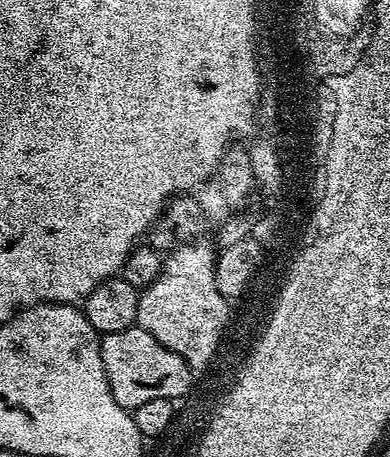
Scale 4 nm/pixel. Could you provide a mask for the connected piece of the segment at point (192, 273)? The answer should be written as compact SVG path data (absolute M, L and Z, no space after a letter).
M173 229L169 239L171 253L163 256L163 268L155 281L140 291L135 322L153 334L161 346L169 346L169 350L181 353L192 364L203 366L212 359L223 323L227 323L233 314L230 292L219 278L224 237L212 234L208 240L192 238Z

